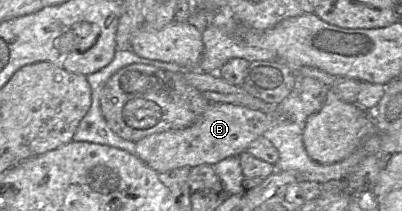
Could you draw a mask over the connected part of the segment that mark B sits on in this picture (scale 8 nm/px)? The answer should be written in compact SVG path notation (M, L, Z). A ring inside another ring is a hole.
M210 103L200 119L183 129L168 130L149 135L135 142L136 156L158 173L180 167L194 167L201 164L213 165L232 156L246 152L248 145L272 127L272 118L259 110L230 103Z

